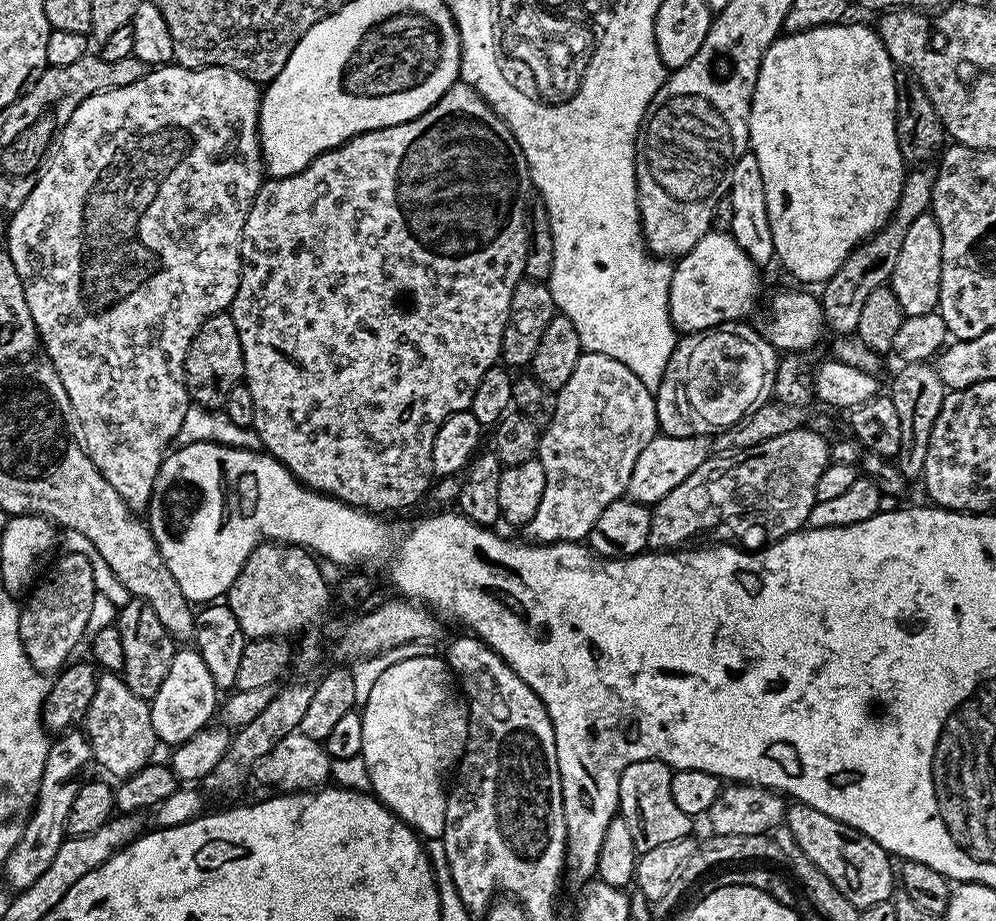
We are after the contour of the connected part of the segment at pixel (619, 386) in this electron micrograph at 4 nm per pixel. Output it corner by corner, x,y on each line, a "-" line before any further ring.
584,352
570,374
570,382
556,393
554,418
543,425
540,433
538,459
546,474
546,490
542,490
542,502
538,502
538,514
523,525
529,541
537,544
561,544
567,540
583,541
590,534
598,514
610,506
610,502
621,499
627,490
627,483
634,469
638,454
646,444
658,435
656,422
656,397
653,389
638,382
638,374
626,370
622,362
606,354

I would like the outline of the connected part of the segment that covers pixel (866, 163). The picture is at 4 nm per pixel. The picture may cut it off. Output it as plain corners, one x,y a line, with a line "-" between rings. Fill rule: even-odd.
841,22
839,24
823,24
821,28
811,28
805,32
789,32
781,35
766,50
764,57
760,59
760,69
758,70
758,82
754,86
754,98
752,99
752,109
750,110
750,122
748,123
748,142
750,150
758,158
758,166
762,170
762,186
766,190
766,214
770,218
770,234
774,234
774,250
776,251
775,259
780,260
780,264
793,276
796,280
801,280
801,285
812,286
808,284
823,285
825,280
829,280
838,270
838,266
842,266
842,262
846,262
846,258
856,249
856,245
867,240
877,228
884,227
892,216
892,212
898,206
898,200
902,194
902,186
904,185
904,177
906,175
906,165
900,147
898,146
898,138
896,137
896,74
897,69
894,67
890,54
886,50
886,46
880,41
879,31
875,27
867,28
864,24
848,24
849,22

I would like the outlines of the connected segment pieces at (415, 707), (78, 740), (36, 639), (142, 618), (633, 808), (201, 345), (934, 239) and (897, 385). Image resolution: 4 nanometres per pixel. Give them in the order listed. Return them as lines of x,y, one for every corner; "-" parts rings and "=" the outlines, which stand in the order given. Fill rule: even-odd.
438,657
409,658
390,666
379,675
362,707
360,755
368,767
371,791
424,838
443,837
449,794
446,785
467,741
467,703
454,683
452,669
=
66,731
49,743
40,789
36,791
34,807
30,812
32,817
23,821
22,838
18,838
18,846
10,850
10,858
6,858
2,865
2,872
8,879
9,886
17,893
26,891
34,885
34,882
45,873
50,862
57,857
58,848
68,836
70,806
74,806
74,798
78,798
78,790
89,775
88,767
93,767
93,764
92,747
83,731
=
80,552
58,556
52,573
31,589
20,610
20,641
24,653
36,670
45,674
56,674
69,663
68,655
79,646
84,631
85,636
89,631
92,607
96,604
96,576
91,562
=
135,598
127,601
129,604
120,612
120,617
114,620
122,634
122,658
124,659
124,671
122,678
138,698
151,701
154,694
166,682
166,674
170,674
170,662
174,662
174,654
178,651
177,641
162,626
158,614
145,600
=
661,760
630,762
630,766
622,770
622,778
618,782
618,816
630,829
637,853
662,846
666,842
678,842
678,838
693,835
693,817
682,814
682,810
678,810
678,805
674,803
670,794
673,771
669,764
=
225,310
206,318
200,332
190,342
184,359
184,384
193,405
202,408
223,409
226,394
244,380
244,355
238,338
238,326
234,326
231,311
=
931,214
914,218
906,230
906,238
902,238
902,251
898,253
898,263
892,271
890,287
894,290
894,298
898,298
898,306
902,306
905,317
931,316
940,307
940,283
942,282
942,230
938,230
938,222
=
927,361
904,364
900,368
888,389
901,423
902,443
896,457
896,465
905,480
914,482
914,479
917,481
923,475
931,431
938,414
941,413
946,387
936,368

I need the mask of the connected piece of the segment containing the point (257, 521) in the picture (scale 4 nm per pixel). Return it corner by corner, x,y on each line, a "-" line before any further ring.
186,444
177,447
175,450
169,451
165,455
162,466
158,470
158,478
154,482
152,497
146,509
146,523
152,532
158,550
162,554
162,562
166,562
166,570
170,570
170,574
174,574
174,582
178,582
178,586
182,586
182,594
186,594
186,598
192,601
193,605
203,606
209,602
219,601
227,593
228,588
234,582
234,578
238,578
246,558
250,558
252,551
262,541
298,544
301,548
311,550
317,557
332,559
339,566
352,564
355,560
360,564
366,563
367,560
376,560
392,544
391,538
388,537
388,528
380,521
383,519
379,515
363,508
352,508
349,504
343,504
340,500
334,499
333,496
325,496
319,492
313,492
310,488
305,488
285,464
280,463
279,460
263,451
251,452
241,448
227,448
221,444

